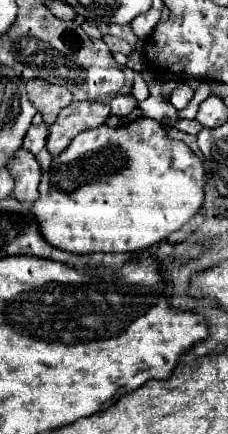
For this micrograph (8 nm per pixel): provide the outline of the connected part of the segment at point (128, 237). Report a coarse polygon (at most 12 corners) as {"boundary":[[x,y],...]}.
{"boundary":[[162,123],[76,135],[32,213],[76,255],[136,253],[200,213]]}

